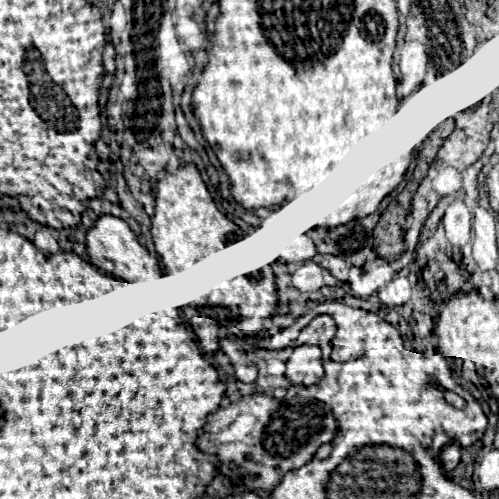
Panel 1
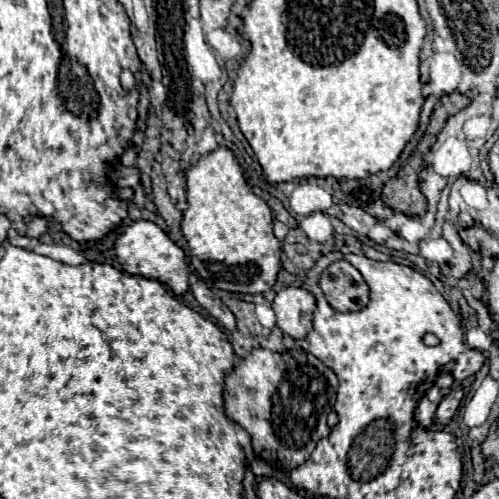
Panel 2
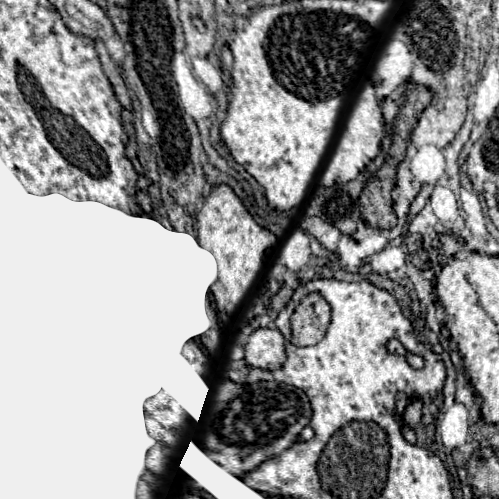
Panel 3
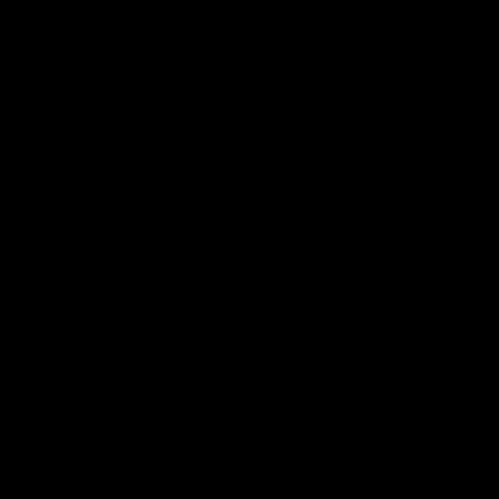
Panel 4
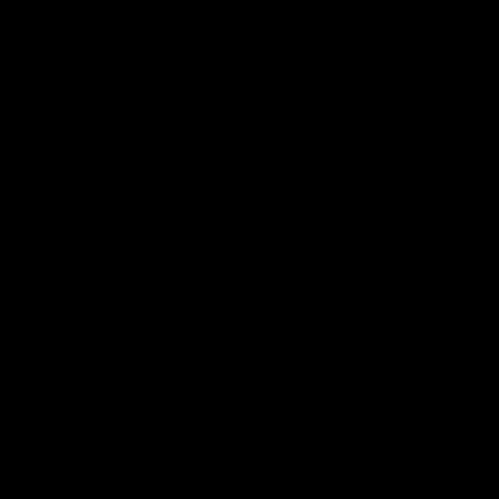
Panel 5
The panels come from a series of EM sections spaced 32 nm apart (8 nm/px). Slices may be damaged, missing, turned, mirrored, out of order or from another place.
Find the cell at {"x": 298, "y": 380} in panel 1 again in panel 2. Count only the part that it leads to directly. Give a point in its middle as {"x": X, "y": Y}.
{"x": 293, "y": 307}

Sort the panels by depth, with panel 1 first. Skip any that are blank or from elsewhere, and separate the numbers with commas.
1, 3, 2

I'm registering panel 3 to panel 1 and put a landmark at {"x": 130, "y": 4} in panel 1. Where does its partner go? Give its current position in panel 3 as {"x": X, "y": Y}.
{"x": 127, "y": 33}

